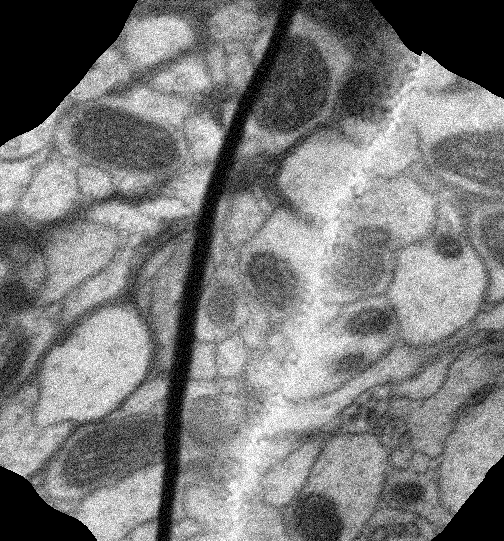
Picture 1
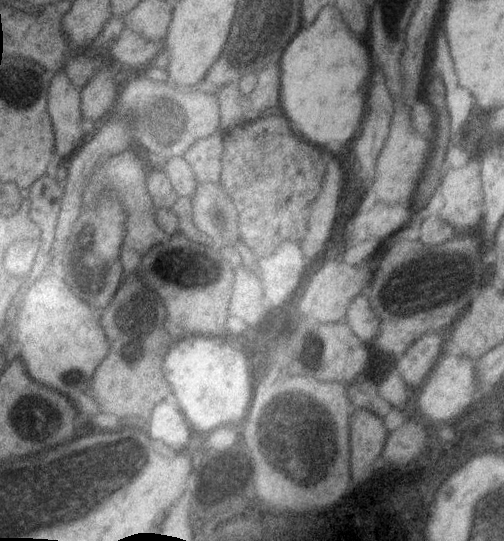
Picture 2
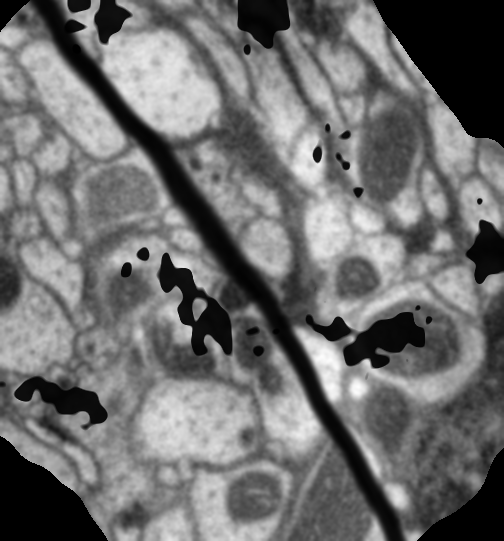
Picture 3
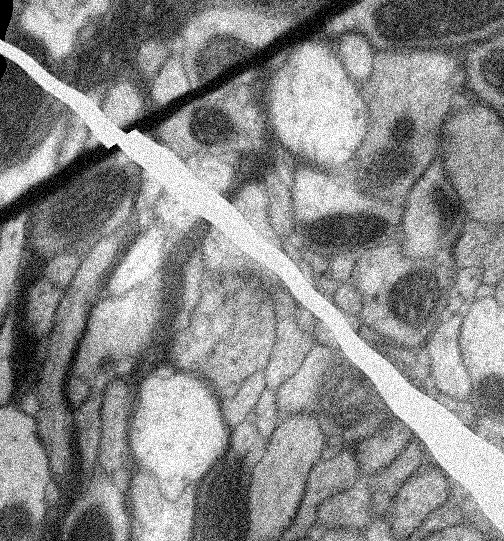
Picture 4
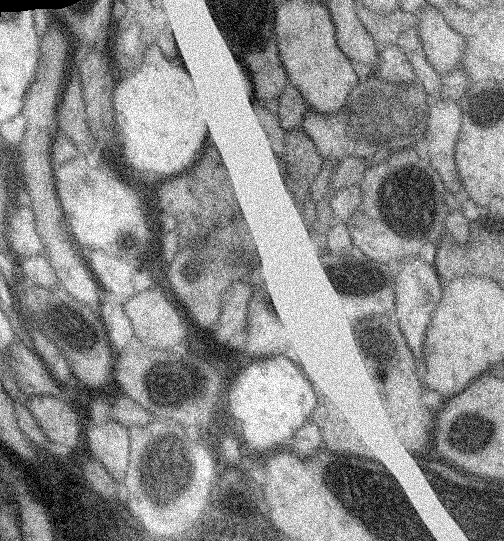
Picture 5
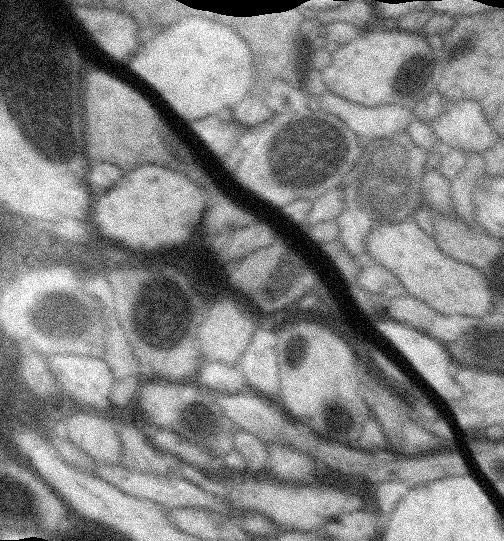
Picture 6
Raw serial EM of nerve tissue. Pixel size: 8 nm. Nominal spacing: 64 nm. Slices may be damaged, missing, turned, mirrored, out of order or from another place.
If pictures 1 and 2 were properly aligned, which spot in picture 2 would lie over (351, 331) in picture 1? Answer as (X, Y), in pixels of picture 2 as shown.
(106, 255)

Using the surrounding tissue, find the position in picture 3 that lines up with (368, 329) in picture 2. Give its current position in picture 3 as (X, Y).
(387, 220)

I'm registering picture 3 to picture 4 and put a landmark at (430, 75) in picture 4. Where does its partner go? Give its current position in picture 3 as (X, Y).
(294, 438)

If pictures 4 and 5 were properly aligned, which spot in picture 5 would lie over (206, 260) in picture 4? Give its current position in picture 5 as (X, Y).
(172, 267)

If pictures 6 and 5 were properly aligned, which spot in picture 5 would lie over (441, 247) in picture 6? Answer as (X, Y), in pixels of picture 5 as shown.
(341, 49)

